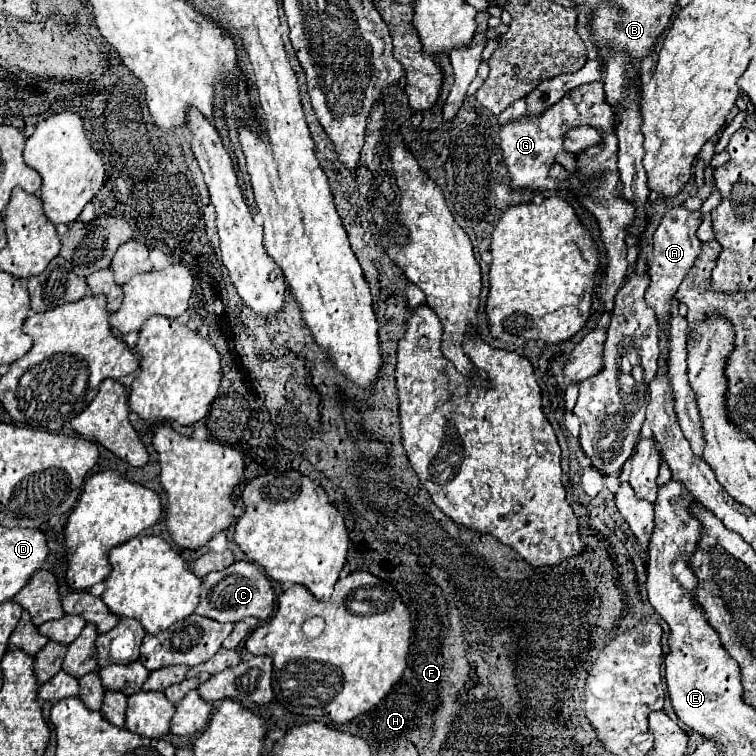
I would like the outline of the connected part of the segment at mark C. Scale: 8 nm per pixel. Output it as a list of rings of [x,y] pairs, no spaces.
[[[235,561],[223,571],[209,573],[205,579],[205,591],[201,593],[201,603],[195,613],[215,619],[219,623],[237,623],[245,617],[257,617],[261,621],[269,619],[275,605],[275,593],[269,577],[251,561]]]

